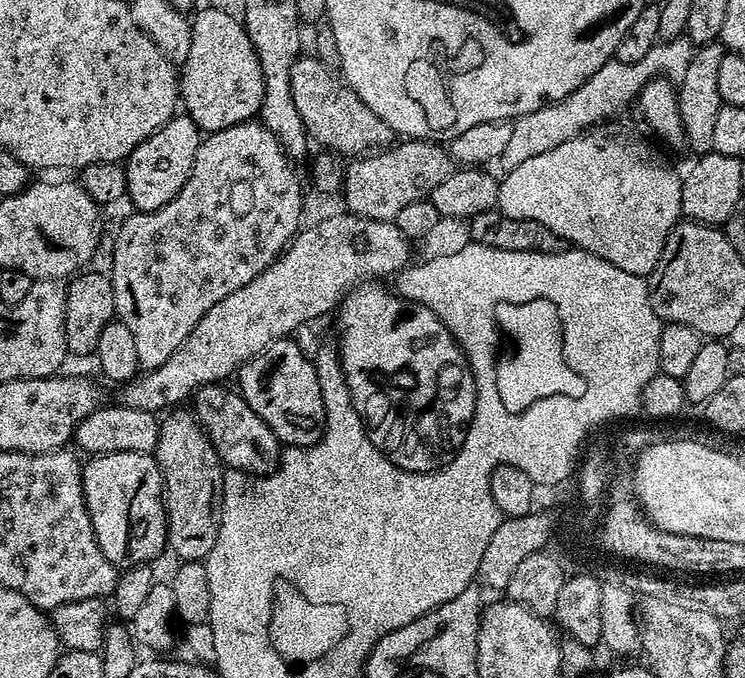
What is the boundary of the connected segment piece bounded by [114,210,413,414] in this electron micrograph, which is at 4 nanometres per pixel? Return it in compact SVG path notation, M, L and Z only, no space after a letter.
M347 210L338 211L336 216L326 218L324 221L318 223L318 225L301 227L300 231L292 237L288 247L280 253L278 259L276 259L265 272L258 274L258 278L246 282L246 286L242 286L242 290L234 290L234 294L226 294L226 298L222 298L222 302L214 302L214 306L210 306L210 310L206 310L206 314L202 314L202 322L198 322L198 326L194 326L194 330L190 330L186 342L182 342L182 346L178 346L178 350L174 350L174 354L170 354L170 358L166 358L166 362L162 362L162 366L149 368L143 374L137 375L134 379L117 387L120 389L117 390L116 397L114 397L115 403L126 406L127 408L133 408L134 410L146 410L147 412L154 412L157 414L183 405L180 403L182 403L184 399L185 403L185 401L195 394L202 386L227 381L226 378L231 372L232 375L239 373L241 366L244 365L247 360L254 359L262 350L269 348L274 341L291 337L293 335L292 331L294 331L295 328L300 328L303 324L308 324L311 320L316 320L319 316L326 315L328 311L329 315L329 313L337 307L340 300L343 299L345 293L356 287L356 285L363 284L365 281L372 282L377 278L384 278L380 276L389 276L389 278L392 278L403 272L405 268L409 267L410 259L408 260L408 255L411 254L412 248L413 245L397 230L395 223L387 220L371 220L370 218L354 216Z

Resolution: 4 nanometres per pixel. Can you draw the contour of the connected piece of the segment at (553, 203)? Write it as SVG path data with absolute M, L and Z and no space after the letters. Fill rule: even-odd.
M612 126L589 128L588 131L581 132L579 136L570 138L570 142L562 142L562 146L554 146L554 150L546 150L546 154L538 154L534 158L529 158L527 162L522 162L522 166L514 166L514 170L504 172L500 180L496 208L501 216L533 219L534 222L540 222L542 226L548 227L554 235L567 241L569 245L618 266L618 270L626 270L626 274L647 278L652 275L654 266L658 266L658 258L662 254L662 246L666 242L670 230L681 219L682 176L679 171L676 173L642 137L635 136L632 132L623 132L620 128L608 127Z

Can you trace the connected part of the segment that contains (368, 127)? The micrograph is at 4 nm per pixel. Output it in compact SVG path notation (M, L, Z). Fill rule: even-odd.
M301 55L290 70L290 94L294 94L294 106L302 114L304 131L313 141L321 144L321 149L337 157L355 158L373 150L389 147L394 133L354 90L344 83L333 69L316 59L315 55Z

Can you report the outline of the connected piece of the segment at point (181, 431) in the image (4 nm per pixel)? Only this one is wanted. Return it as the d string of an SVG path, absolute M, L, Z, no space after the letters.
M172 410L160 420L160 433L158 434L158 442L154 453L156 464L160 468L161 474L164 475L164 513L168 515L168 542L167 547L172 548L172 552L176 556L180 556L181 561L198 560L207 561L210 550L214 550L214 542L218 538L218 530L220 529L220 511L222 510L222 494L224 493L224 474L226 466L218 458L218 454L214 450L214 446L210 442L210 438L202 430L202 426L196 421L196 417L188 410Z

